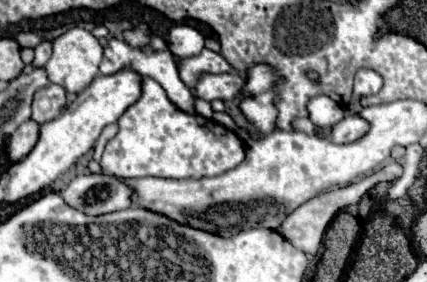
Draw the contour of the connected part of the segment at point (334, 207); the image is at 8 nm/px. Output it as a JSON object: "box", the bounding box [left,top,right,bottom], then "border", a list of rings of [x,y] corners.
{"box":[280,164,396,256],"border":[[[388,164],[388,166],[382,168],[382,170],[378,170],[378,172],[372,174],[372,176],[366,176],[364,180],[360,180],[360,182],[356,182],[356,184],[350,184],[350,186],[344,186],[344,188],[334,188],[334,190],[330,190],[330,192],[324,192],[324,194],[320,194],[320,196],[316,196],[316,198],[312,198],[312,200],[308,200],[308,202],[304,202],[304,204],[298,206],[292,214],[288,214],[286,220],[280,224],[282,236],[284,236],[294,248],[302,250],[304,254],[310,254],[310,256],[318,254],[320,244],[322,244],[322,238],[324,238],[324,232],[326,232],[326,226],[332,222],[332,218],[334,218],[342,208],[352,206],[352,204],[358,204],[358,202],[362,200],[362,196],[364,196],[372,186],[376,186],[378,182],[388,182],[390,178],[394,178],[396,174],[390,174],[390,172],[394,172],[394,170],[390,170],[390,168],[392,168],[392,164]]]}

